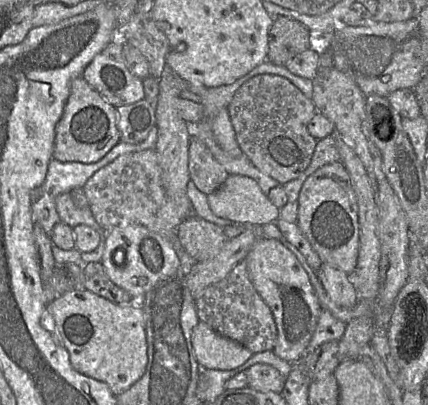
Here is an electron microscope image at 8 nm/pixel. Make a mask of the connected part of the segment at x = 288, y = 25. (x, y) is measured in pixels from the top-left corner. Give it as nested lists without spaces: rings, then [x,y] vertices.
[[[279,16],[269,29],[267,60],[279,66],[315,46],[315,37],[301,22]]]

